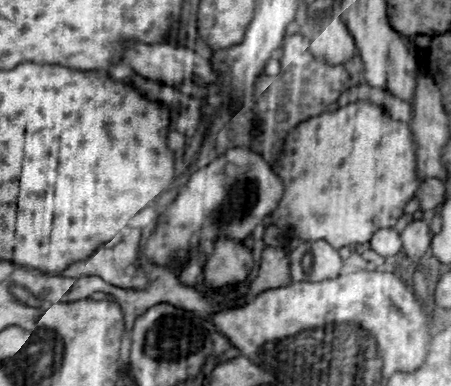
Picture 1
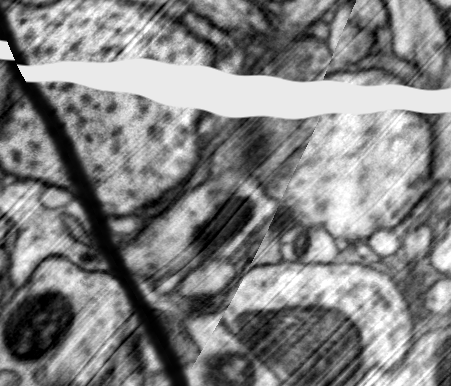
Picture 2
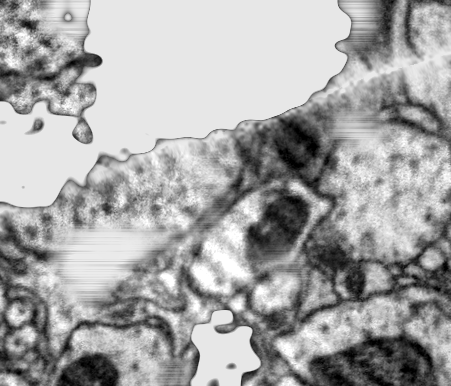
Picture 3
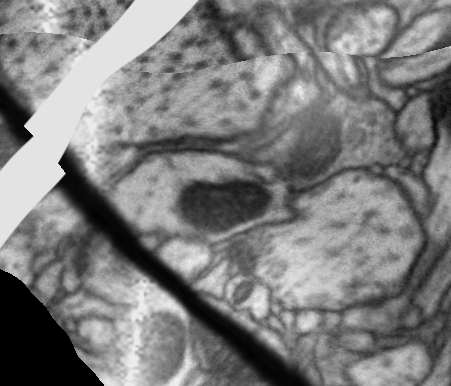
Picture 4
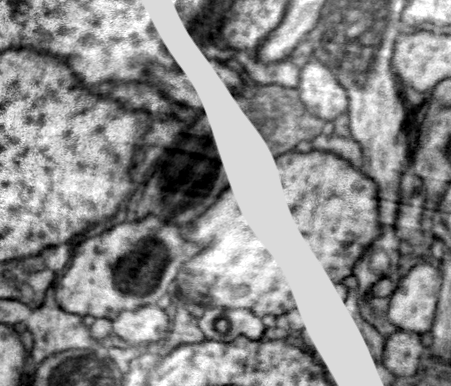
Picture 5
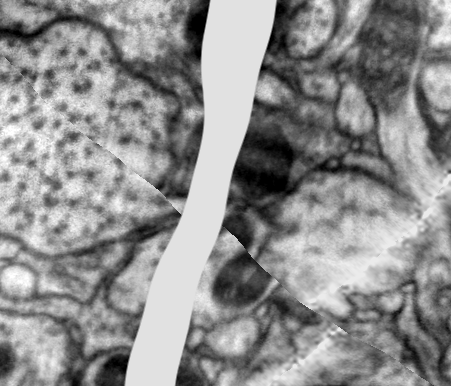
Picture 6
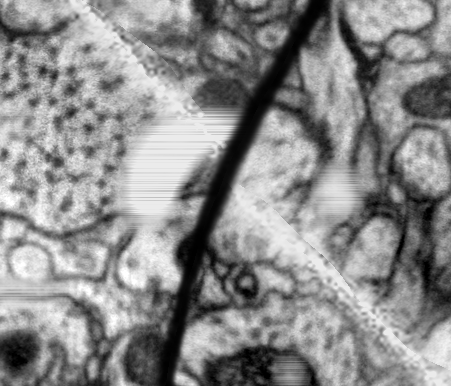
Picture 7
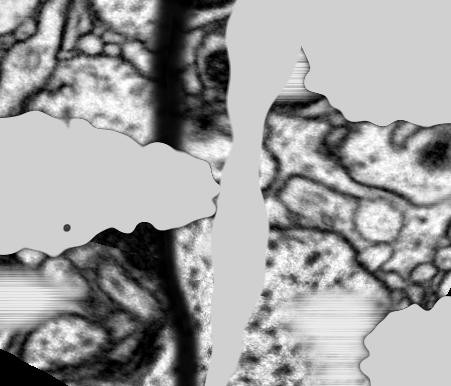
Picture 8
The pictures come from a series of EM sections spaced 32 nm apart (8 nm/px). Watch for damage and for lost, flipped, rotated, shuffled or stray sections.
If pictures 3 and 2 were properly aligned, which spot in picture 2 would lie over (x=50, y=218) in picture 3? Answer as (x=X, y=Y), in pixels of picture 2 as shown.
(x=37, y=146)

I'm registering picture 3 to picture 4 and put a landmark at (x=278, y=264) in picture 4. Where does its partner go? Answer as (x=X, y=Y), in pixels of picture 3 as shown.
(x=363, y=240)

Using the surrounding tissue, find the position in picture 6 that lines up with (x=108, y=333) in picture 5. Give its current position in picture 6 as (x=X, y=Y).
(x=202, y=342)

